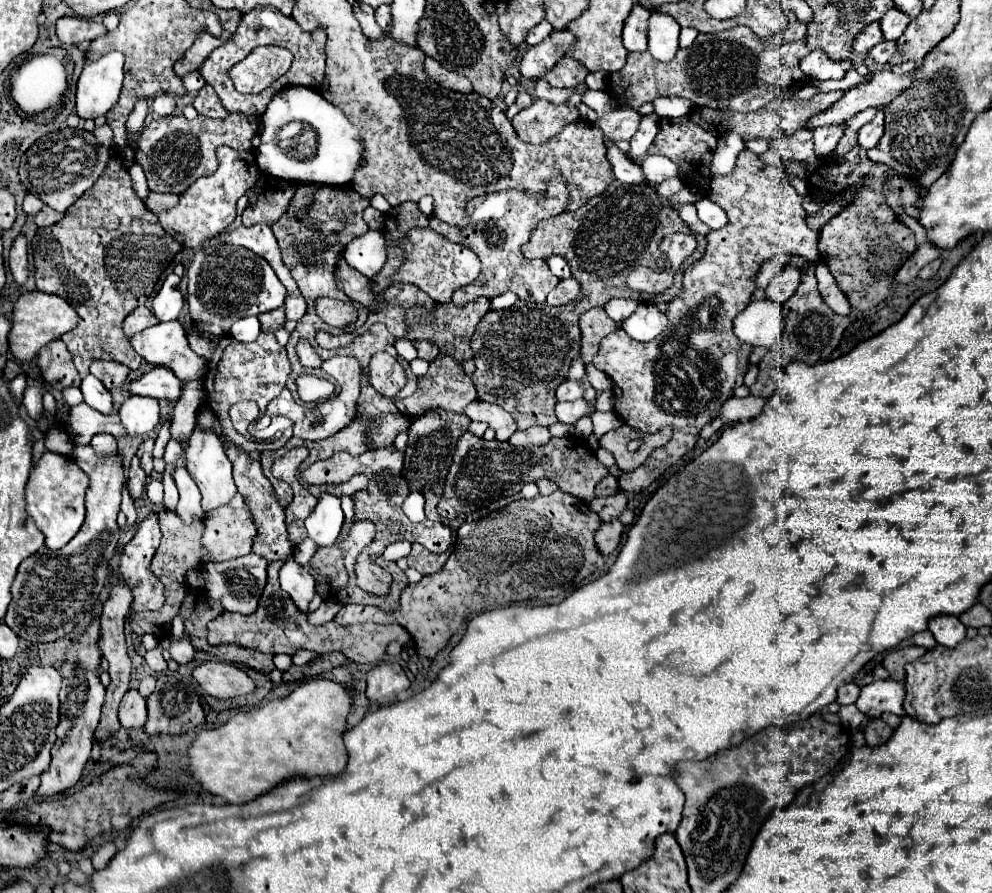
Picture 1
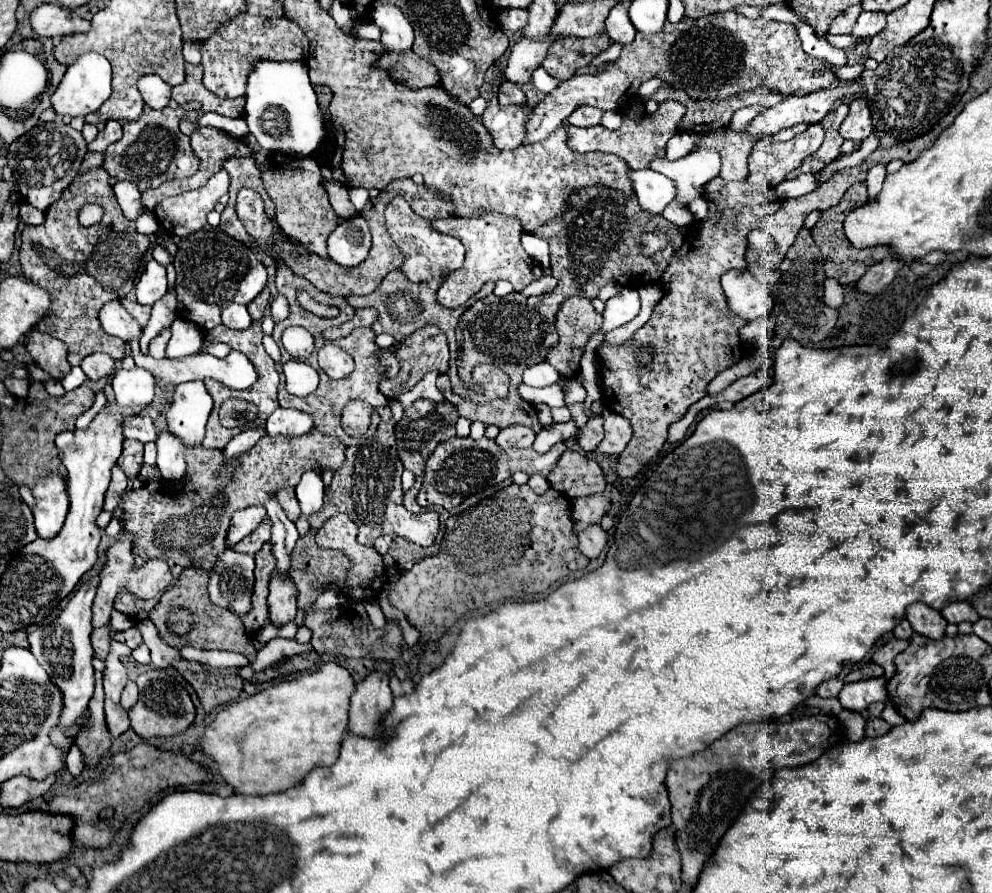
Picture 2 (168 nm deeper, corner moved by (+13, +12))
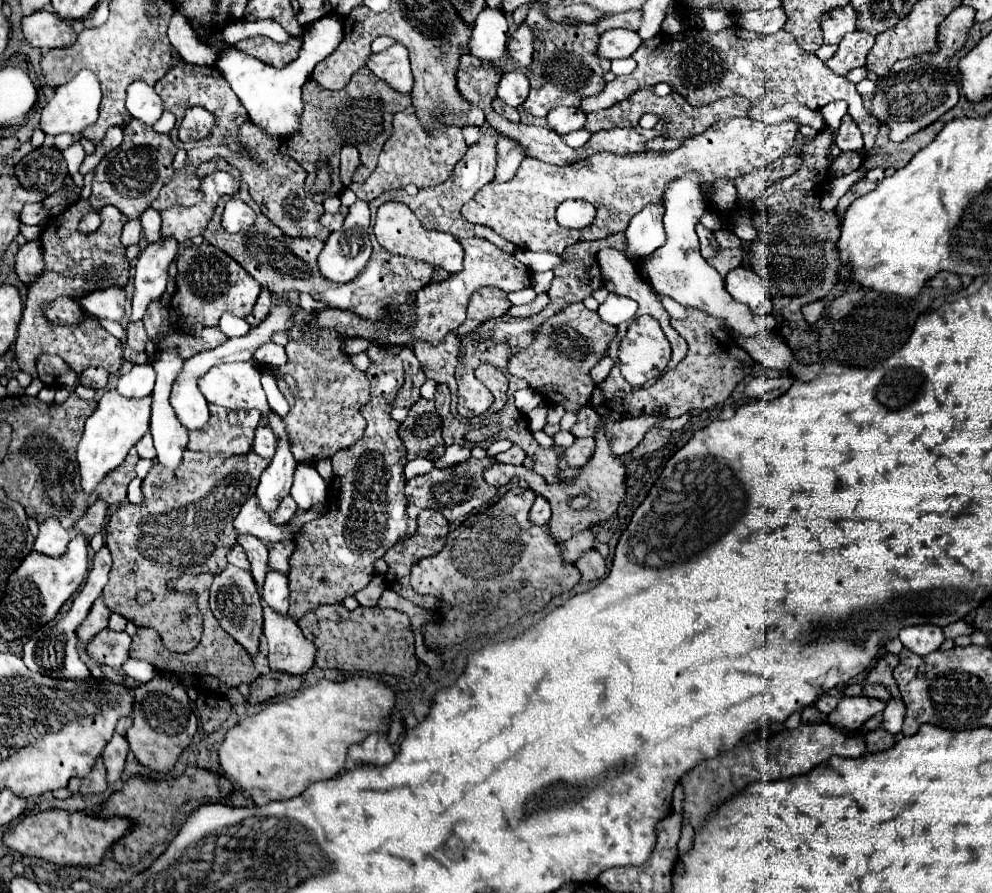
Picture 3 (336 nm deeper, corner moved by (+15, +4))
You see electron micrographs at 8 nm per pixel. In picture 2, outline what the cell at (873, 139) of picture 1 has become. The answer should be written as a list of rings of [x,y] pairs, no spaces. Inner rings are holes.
[[[859,97],[853,99],[849,105],[849,115],[841,123],[841,137],[843,139],[853,139],[853,141],[863,141],[871,135],[873,125],[871,125],[871,115],[867,107],[867,99]]]

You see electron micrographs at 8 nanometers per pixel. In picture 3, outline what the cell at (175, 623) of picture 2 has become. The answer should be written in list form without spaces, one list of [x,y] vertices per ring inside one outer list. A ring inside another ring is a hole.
[[[185,451],[183,463],[177,471],[165,469],[161,463],[149,471],[143,479],[143,503],[133,505],[129,501],[121,503],[109,517],[105,527],[105,537],[109,543],[109,551],[113,557],[113,567],[109,573],[109,581],[103,589],[103,599],[109,611],[123,615],[127,621],[135,623],[137,627],[151,627],[159,631],[163,645],[175,653],[187,653],[199,645],[203,633],[203,617],[195,607],[173,607],[173,589],[167,587],[167,581],[173,581],[185,573],[221,573],[227,567],[227,551],[237,543],[237,533],[233,529],[233,519],[237,517],[241,505],[253,497],[257,481],[269,465],[269,459],[249,451],[245,455],[235,457],[209,457],[195,451]],[[139,589],[151,589],[155,601],[149,605],[135,603],[135,593]]]

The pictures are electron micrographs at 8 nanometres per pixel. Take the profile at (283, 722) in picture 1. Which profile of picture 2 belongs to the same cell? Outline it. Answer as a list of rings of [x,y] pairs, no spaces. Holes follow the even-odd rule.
[[[323,663],[323,665],[321,665],[317,671],[313,671],[313,673],[303,673],[303,675],[299,675],[299,677],[295,677],[295,679],[285,679],[285,681],[273,685],[273,687],[267,687],[267,689],[263,689],[263,691],[259,691],[259,693],[247,697],[247,699],[239,699],[239,701],[227,705],[225,709],[221,709],[221,711],[217,713],[215,721],[205,729],[203,739],[201,739],[201,747],[203,747],[205,755],[209,755],[209,757],[213,757],[213,759],[217,761],[219,773],[223,775],[223,779],[225,779],[229,785],[233,785],[233,789],[235,789],[237,793],[243,793],[243,795],[269,795],[269,793],[287,791],[287,789],[295,787],[311,769],[315,769],[315,767],[331,767],[331,765],[337,761],[339,749],[341,749],[341,741],[343,741],[343,737],[345,737],[347,723],[349,723],[349,697],[351,697],[353,691],[355,691],[355,683],[353,683],[353,677],[349,675],[347,669],[343,669],[343,667],[337,665],[337,663]]]

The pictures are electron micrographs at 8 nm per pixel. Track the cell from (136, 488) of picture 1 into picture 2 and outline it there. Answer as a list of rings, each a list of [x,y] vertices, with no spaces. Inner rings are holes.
[[[115,465],[115,467],[113,467],[111,485],[109,485],[107,493],[105,493],[105,511],[115,511],[115,509],[117,509],[117,505],[119,505],[123,493],[125,493],[125,489],[127,489],[127,477],[125,477],[125,473],[121,471],[121,467]]]

